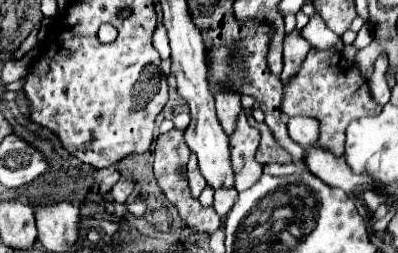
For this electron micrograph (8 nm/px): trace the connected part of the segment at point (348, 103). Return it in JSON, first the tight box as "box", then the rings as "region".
{"box":[280,48,382,156],"region":[[[312,48],[302,68],[298,70],[296,78],[284,86],[280,110],[286,114],[300,112],[304,116],[318,118],[320,120],[318,144],[322,144],[324,150],[332,150],[334,156],[342,156],[346,126],[356,118],[380,114],[382,106],[378,106],[372,100],[366,80],[360,76],[358,68],[352,62],[346,62],[338,52],[318,52]]]}

